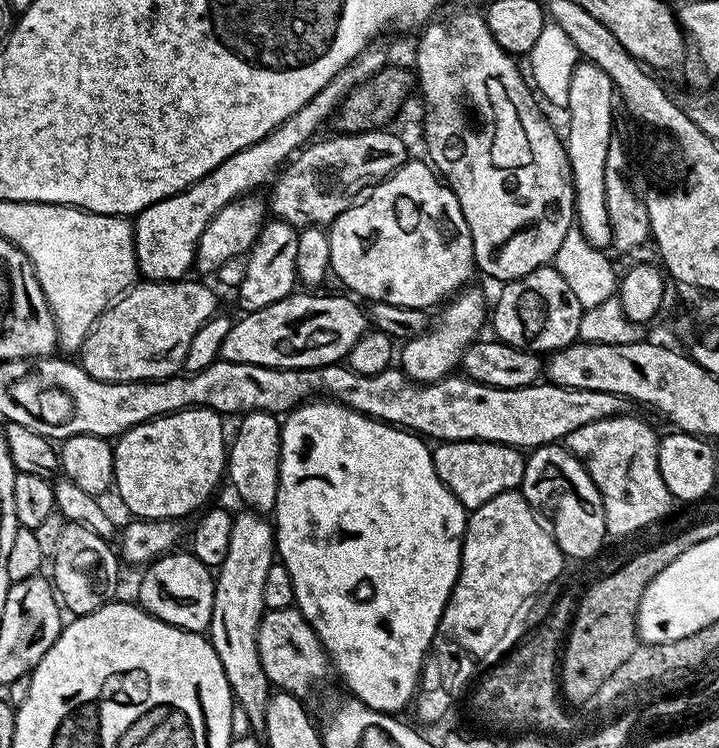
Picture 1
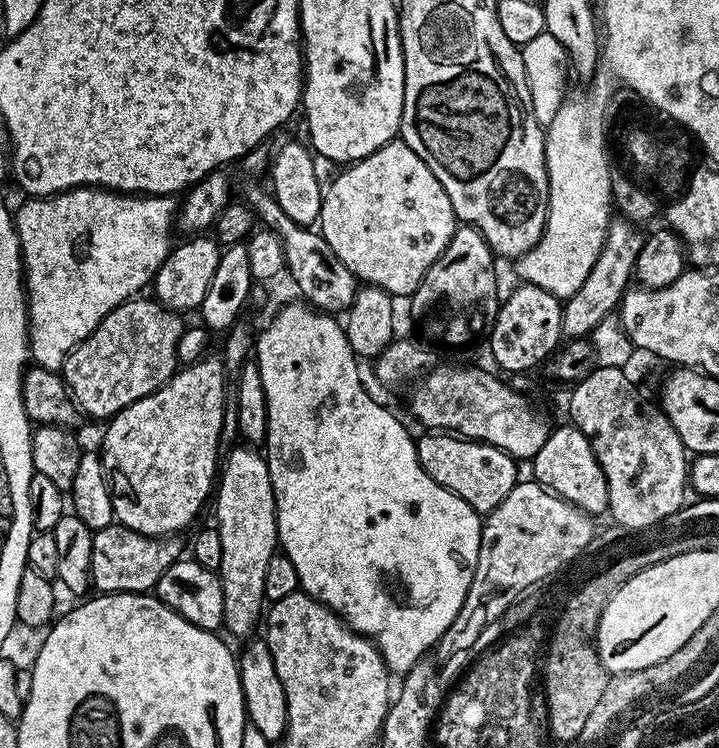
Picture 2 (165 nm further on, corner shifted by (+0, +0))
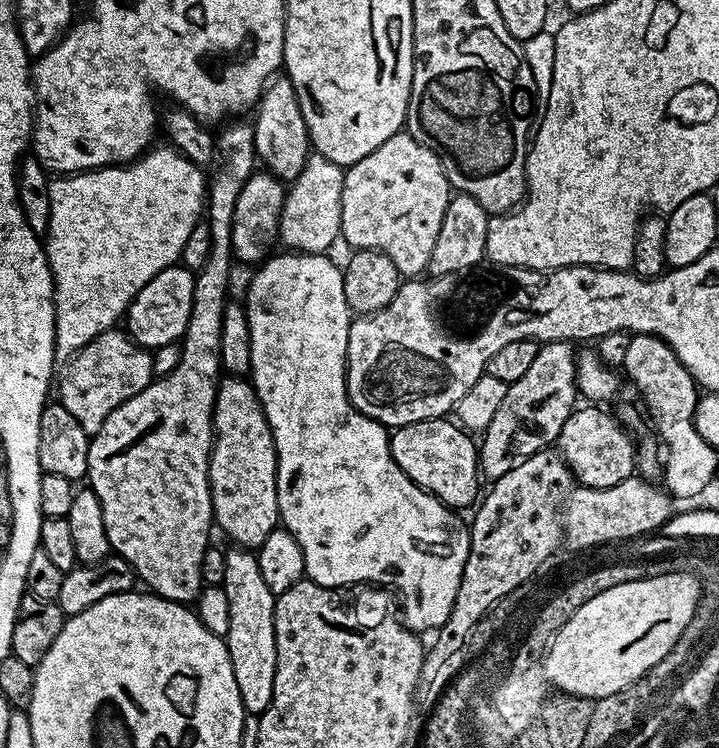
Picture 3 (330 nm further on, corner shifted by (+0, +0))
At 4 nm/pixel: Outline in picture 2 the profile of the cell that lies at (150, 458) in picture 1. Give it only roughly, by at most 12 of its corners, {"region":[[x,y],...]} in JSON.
{"region":[[205,355],[107,421],[112,515],[170,536],[209,503],[226,373]]}

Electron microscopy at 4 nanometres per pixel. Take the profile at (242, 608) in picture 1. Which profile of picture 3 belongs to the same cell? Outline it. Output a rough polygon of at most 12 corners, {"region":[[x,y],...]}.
{"region":[[225,375],[208,482],[217,529],[259,550],[281,523],[255,388]]}

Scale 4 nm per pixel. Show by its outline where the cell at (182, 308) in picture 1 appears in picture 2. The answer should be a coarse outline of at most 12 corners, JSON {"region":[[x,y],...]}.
{"region":[[155,298],[110,310],[64,360],[107,421],[177,371],[185,317]]}

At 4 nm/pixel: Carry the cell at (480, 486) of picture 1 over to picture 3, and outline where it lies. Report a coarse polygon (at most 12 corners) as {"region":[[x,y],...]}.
{"region":[[448,418],[395,429],[402,474],[453,510],[482,492],[478,444]]}

